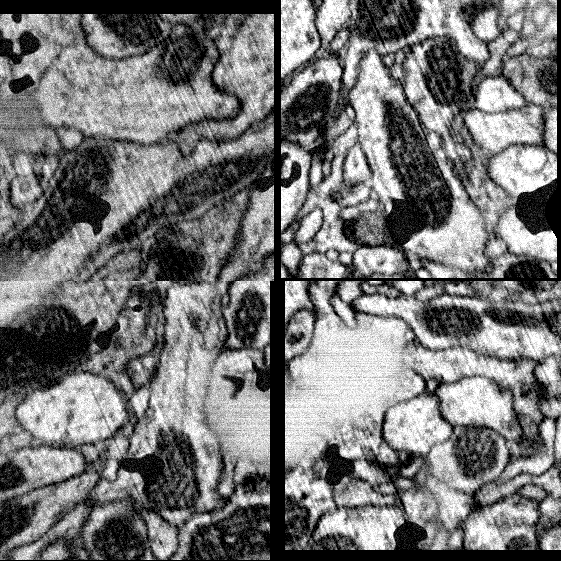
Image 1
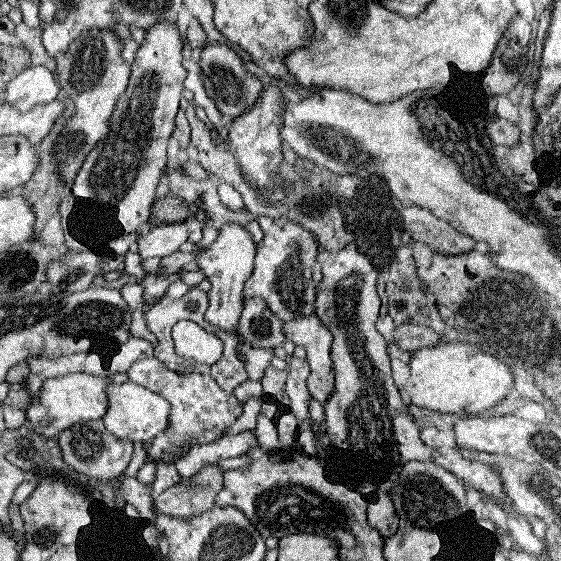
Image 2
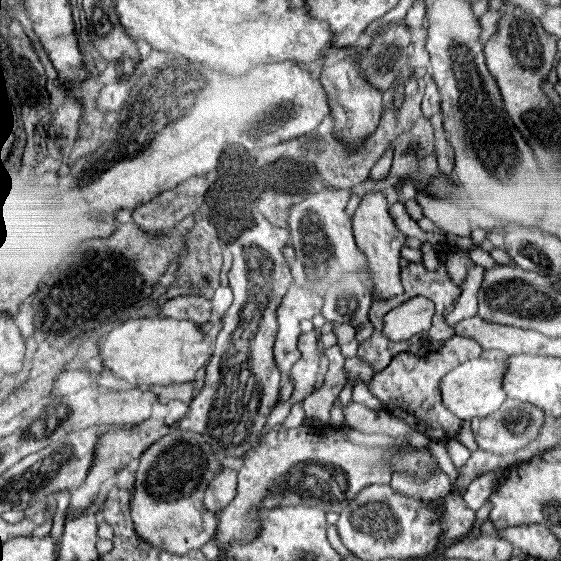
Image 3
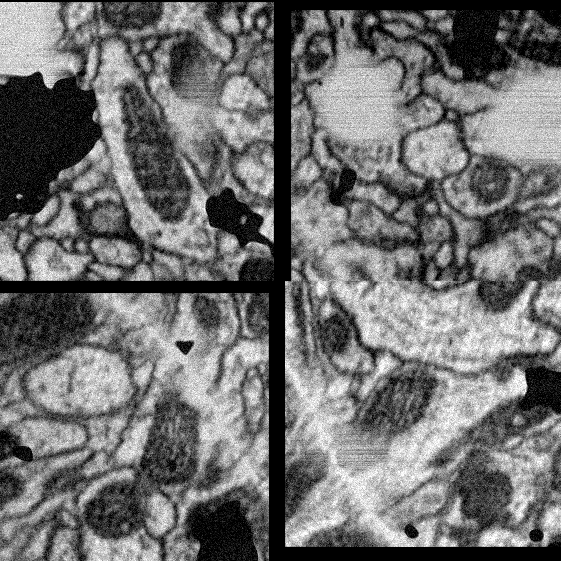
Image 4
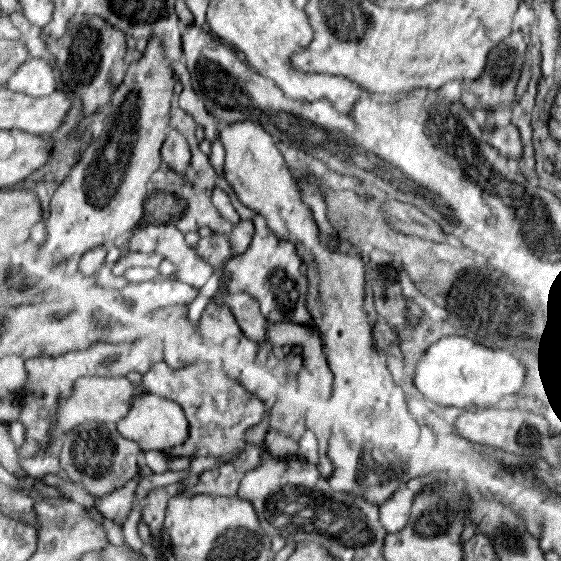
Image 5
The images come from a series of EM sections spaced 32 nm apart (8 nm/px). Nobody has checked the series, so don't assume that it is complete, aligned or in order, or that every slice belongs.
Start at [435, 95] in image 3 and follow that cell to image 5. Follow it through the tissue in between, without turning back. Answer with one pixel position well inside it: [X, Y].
[175, 150]

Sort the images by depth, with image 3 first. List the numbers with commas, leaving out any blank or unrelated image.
3, 2, 4, 1, 5

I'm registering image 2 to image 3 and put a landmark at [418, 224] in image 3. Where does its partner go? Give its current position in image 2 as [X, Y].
[190, 247]

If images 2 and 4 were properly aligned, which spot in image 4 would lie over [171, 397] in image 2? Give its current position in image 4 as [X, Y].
[403, 133]

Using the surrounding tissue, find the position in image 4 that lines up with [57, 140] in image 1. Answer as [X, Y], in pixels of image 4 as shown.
[372, 365]

